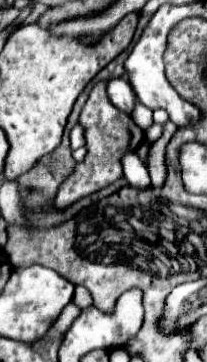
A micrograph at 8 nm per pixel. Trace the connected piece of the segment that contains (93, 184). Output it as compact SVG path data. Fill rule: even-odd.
M102 80L92 88L90 98L88 98L88 102L86 102L86 106L80 114L78 122L84 128L88 154L86 154L82 164L76 164L74 172L70 172L70 176L60 186L58 196L56 196L58 208L66 208L66 206L78 202L80 198L84 198L88 194L94 194L94 192L98 192L98 190L102 190L102 188L106 188L106 186L124 178L120 158L126 150L132 150L130 148L130 142L132 142L130 122L132 122L132 118L124 112L118 112L118 108L114 108L110 104L110 98L106 96L106 86L108 86L108 80Z

